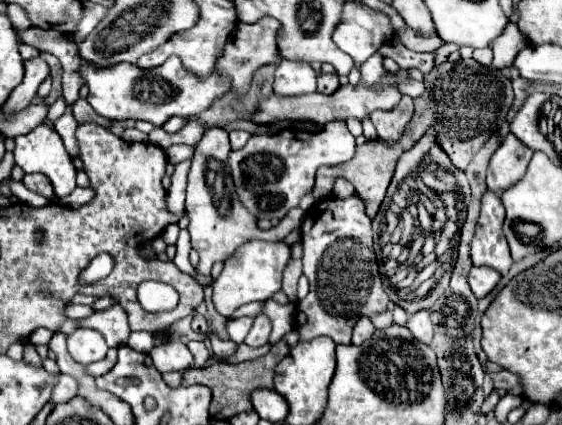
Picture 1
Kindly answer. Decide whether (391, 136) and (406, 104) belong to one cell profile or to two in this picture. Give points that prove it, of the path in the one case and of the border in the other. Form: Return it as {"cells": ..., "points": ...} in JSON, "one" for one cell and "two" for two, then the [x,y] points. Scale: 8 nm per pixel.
{"cells":"one","points":[[401,120]]}

